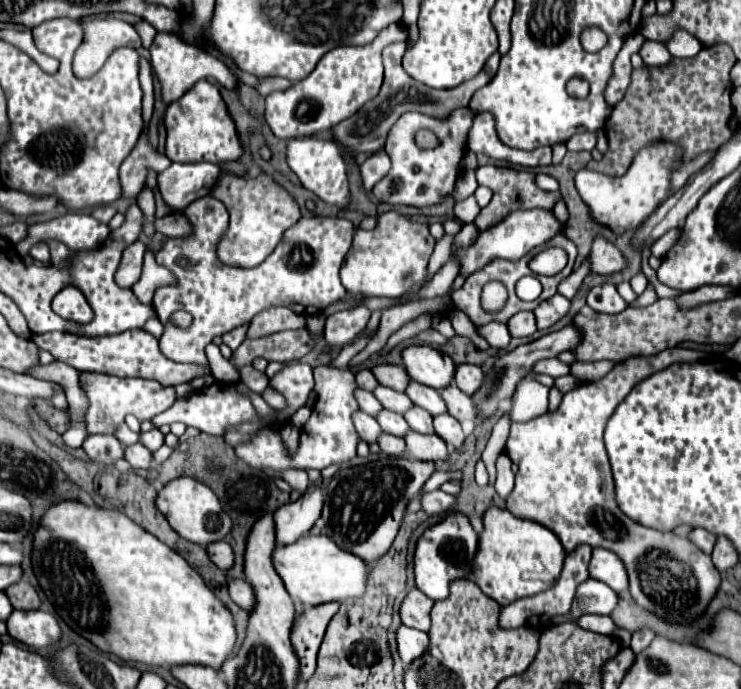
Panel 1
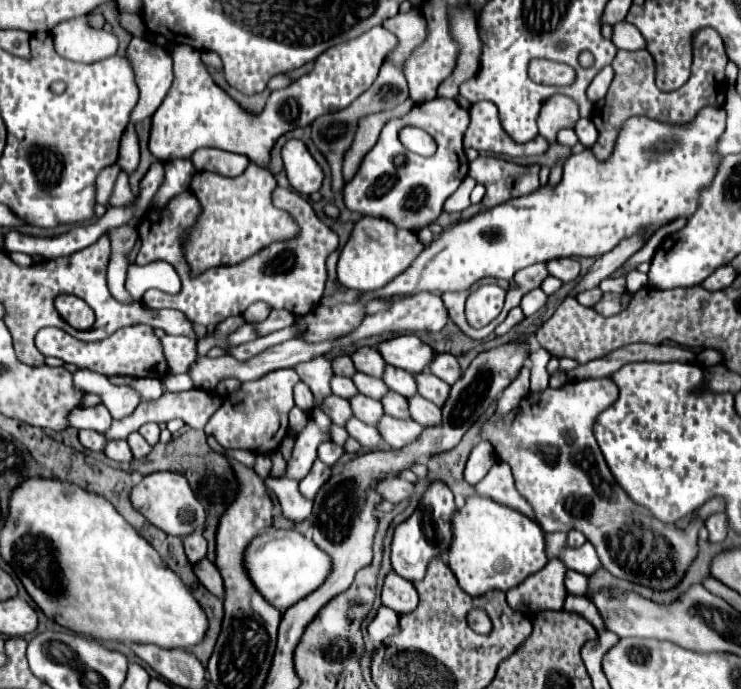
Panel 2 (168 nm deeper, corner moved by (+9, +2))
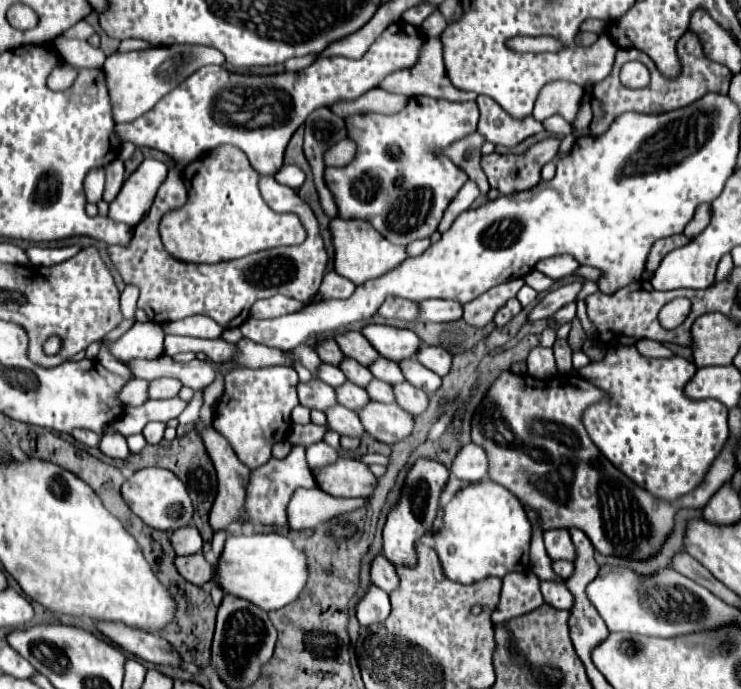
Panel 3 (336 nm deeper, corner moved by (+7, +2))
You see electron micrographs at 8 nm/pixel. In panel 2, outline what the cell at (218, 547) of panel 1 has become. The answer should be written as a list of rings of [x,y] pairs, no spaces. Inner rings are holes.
[[[201,530],[185,538],[185,554],[189,560],[193,560],[193,564],[197,564],[197,560],[203,560],[207,556],[207,540],[203,538]]]

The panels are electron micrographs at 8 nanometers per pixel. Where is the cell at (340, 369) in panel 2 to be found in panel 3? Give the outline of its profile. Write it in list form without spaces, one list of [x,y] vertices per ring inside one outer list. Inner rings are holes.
[[[327,338],[327,340],[319,340],[317,346],[315,346],[315,350],[319,352],[319,358],[321,358],[323,362],[327,362],[327,364],[337,366],[337,364],[343,360],[343,352],[339,350],[337,342],[331,340],[331,338]]]

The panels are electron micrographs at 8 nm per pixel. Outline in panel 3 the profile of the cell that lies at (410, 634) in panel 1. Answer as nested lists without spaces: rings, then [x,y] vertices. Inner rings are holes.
[[[375,584],[369,586],[369,592],[355,606],[355,616],[357,616],[361,626],[369,626],[369,624],[381,622],[381,620],[387,618],[389,612],[391,612],[389,594],[383,592],[381,588],[377,588]]]

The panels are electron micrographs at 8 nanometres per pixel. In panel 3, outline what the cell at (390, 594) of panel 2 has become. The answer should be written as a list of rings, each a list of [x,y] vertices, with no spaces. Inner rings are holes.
[[[375,556],[373,562],[371,562],[371,580],[383,588],[385,592],[391,592],[397,588],[399,584],[399,578],[397,578],[397,572],[395,572],[395,566],[383,556]]]

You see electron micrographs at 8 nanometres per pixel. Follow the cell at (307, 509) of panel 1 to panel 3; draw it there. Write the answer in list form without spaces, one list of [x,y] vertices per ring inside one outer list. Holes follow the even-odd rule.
[[[323,440],[307,446],[305,454],[307,454],[307,462],[309,462],[311,468],[321,468],[321,466],[333,464],[333,462],[339,458],[337,450],[331,448],[331,446],[329,446],[327,442],[323,442]]]

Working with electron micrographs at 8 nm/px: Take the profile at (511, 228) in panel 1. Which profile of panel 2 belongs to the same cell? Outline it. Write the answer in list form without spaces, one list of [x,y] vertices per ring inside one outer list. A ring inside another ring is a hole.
[[[707,106],[707,108],[703,108],[703,110],[697,114],[697,118],[695,118],[691,124],[685,124],[685,126],[663,124],[663,122],[657,122],[657,120],[649,120],[649,118],[645,118],[645,116],[633,116],[633,118],[629,118],[629,120],[623,124],[623,128],[621,128],[621,132],[619,132],[619,138],[617,138],[617,146],[615,146],[615,150],[613,150],[613,154],[611,154],[611,158],[609,158],[607,162],[597,162],[595,156],[591,154],[591,150],[583,150],[581,154],[569,156],[569,158],[565,160],[565,164],[563,164],[563,178],[561,178],[561,182],[559,182],[555,188],[551,188],[551,186],[541,186],[541,192],[533,192],[533,194],[529,194],[529,196],[521,196],[521,198],[517,198],[517,200],[509,200],[509,202],[505,202],[505,204],[499,204],[497,208],[491,208],[491,210],[487,210],[487,212],[475,214],[471,220],[453,224],[451,228],[443,230],[437,240],[433,240],[429,246],[425,246],[425,250],[417,256],[415,264],[411,264],[401,276],[397,276],[391,284],[387,284],[385,288],[381,288],[381,290],[377,290],[377,292],[365,292],[357,304],[339,304],[339,306],[333,306],[333,308],[317,306],[317,308],[315,308],[313,312],[309,312],[307,316],[297,316],[297,318],[295,318],[297,324],[305,328],[305,332],[303,332],[299,338],[311,342],[311,340],[331,340],[331,338],[345,336],[349,330],[357,328],[357,324],[359,324],[359,322],[363,320],[363,316],[365,316],[365,314],[363,314],[363,304],[369,302],[369,300],[375,298],[375,296],[397,296],[397,294],[407,296],[407,294],[417,294],[417,292],[443,294],[443,292],[467,290],[469,286],[473,286],[477,280],[481,280],[481,278],[485,278],[485,276],[511,280],[513,274],[515,274],[515,270],[521,270],[521,268],[525,268],[525,266],[531,266],[531,264],[537,264],[537,262],[547,262],[547,260],[553,260],[553,258],[567,258],[567,256],[601,256],[601,254],[613,250],[623,238],[633,236],[633,232],[637,232],[637,230],[641,230],[641,228],[647,228],[647,226],[649,226],[649,230],[657,230],[657,228],[661,228],[663,224],[667,224],[667,222],[671,222],[671,220],[675,220],[675,218],[679,218],[679,216],[689,218],[689,216],[695,212],[695,208],[697,208],[699,192],[701,192],[705,186],[711,184],[711,180],[713,180],[713,176],[715,176],[715,172],[717,172],[719,156],[715,154],[715,144],[717,144],[717,140],[721,138],[723,132],[725,132],[725,110],[723,110],[723,108],[709,108],[709,106]]]

